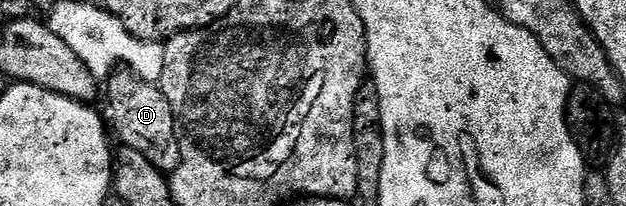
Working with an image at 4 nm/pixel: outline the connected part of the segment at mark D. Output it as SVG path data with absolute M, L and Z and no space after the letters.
M117 69L108 76L108 111L111 130L121 140L123 146L142 153L154 165L165 173L178 169L180 164L180 132L176 130L176 118L170 109L170 101L160 92L155 83L147 83L133 71Z

